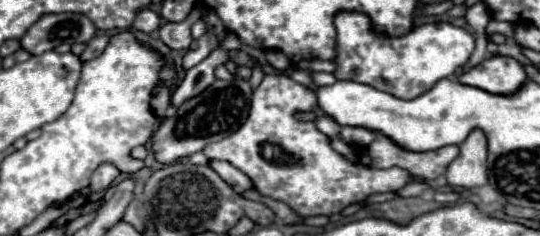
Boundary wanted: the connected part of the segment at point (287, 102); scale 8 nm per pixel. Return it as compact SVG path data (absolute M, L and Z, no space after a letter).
M266 74L262 84L254 90L252 104L250 104L250 114L246 122L238 128L238 132L226 136L220 142L208 144L204 148L204 154L208 160L226 160L238 170L242 170L250 180L254 182L254 188L270 198L286 202L296 214L308 218L308 216L330 216L342 212L346 206L356 204L360 200L366 200L372 194L382 194L382 192L396 192L404 184L410 182L410 176L402 168L388 168L388 170L376 170L376 168L366 168L366 166L354 166L346 158L342 158L328 142L326 134L316 130L314 122L298 122L294 118L296 110L312 110L316 106L316 96L310 92L310 88L290 80L288 76L276 76L276 74Z

